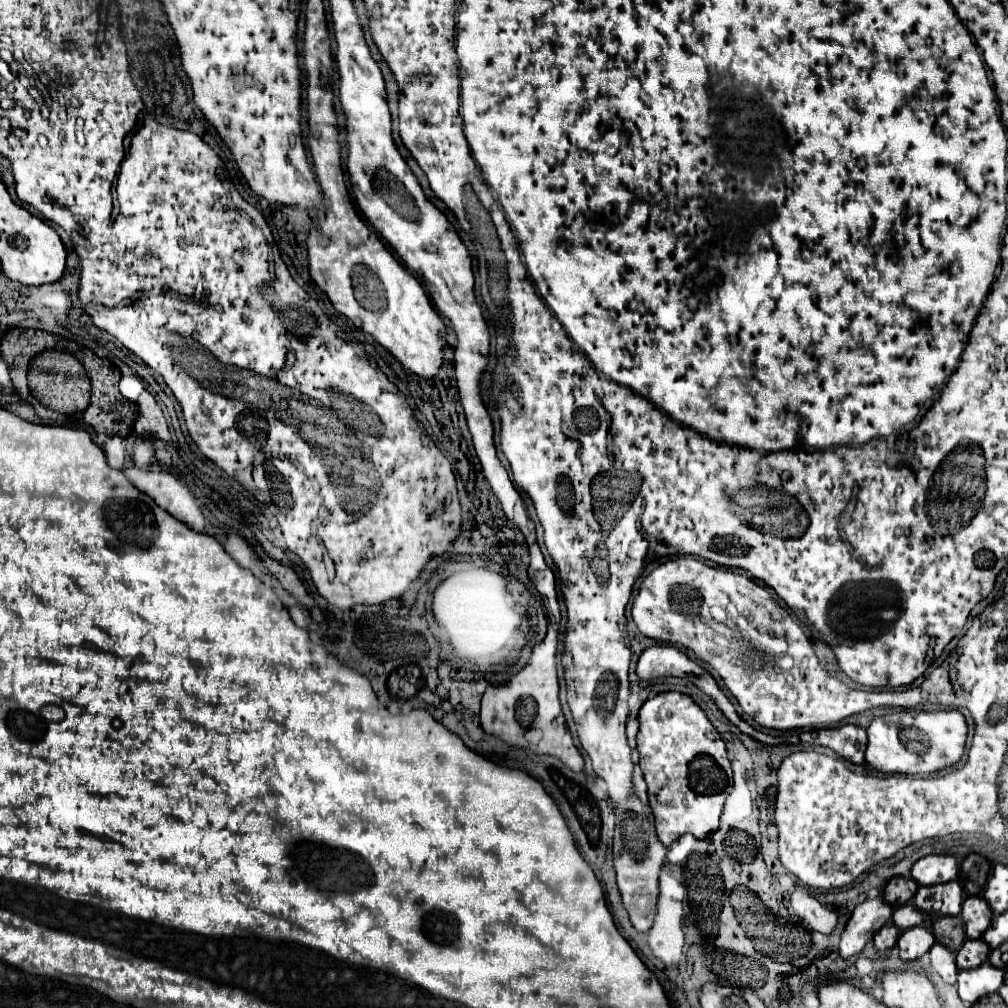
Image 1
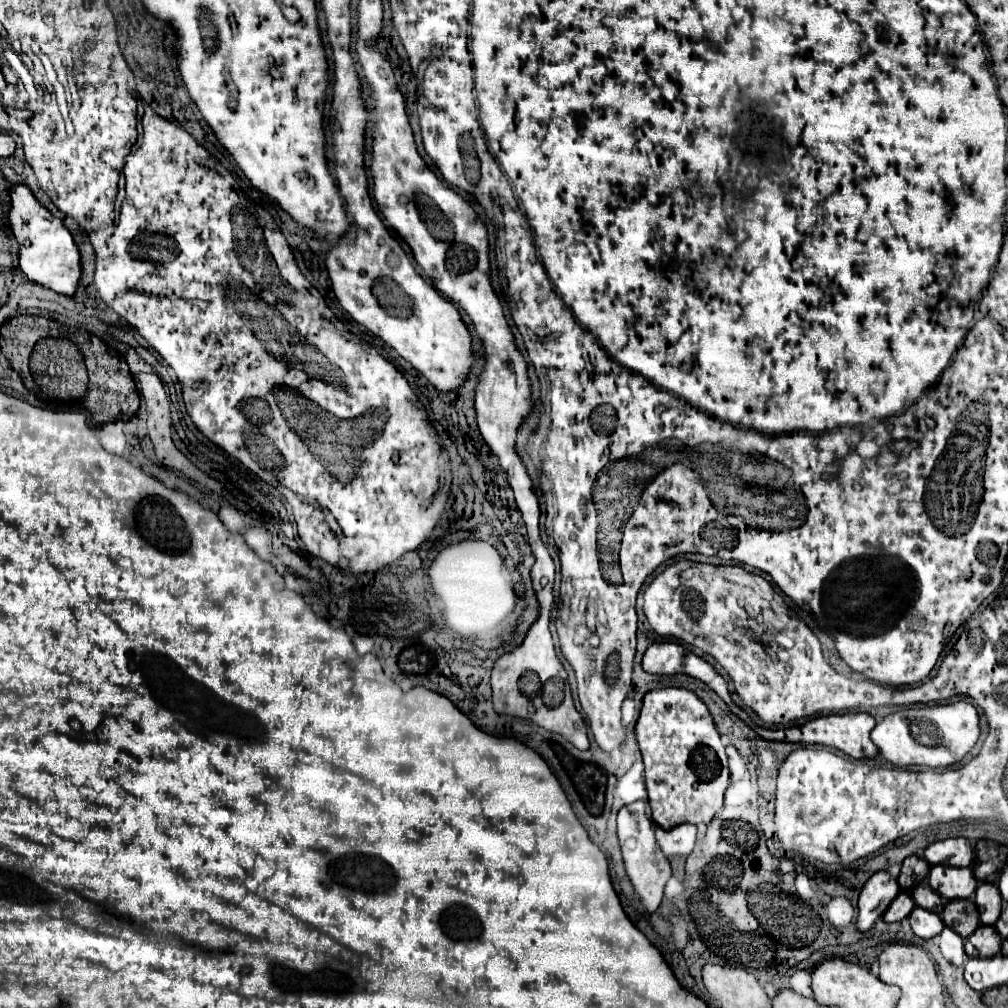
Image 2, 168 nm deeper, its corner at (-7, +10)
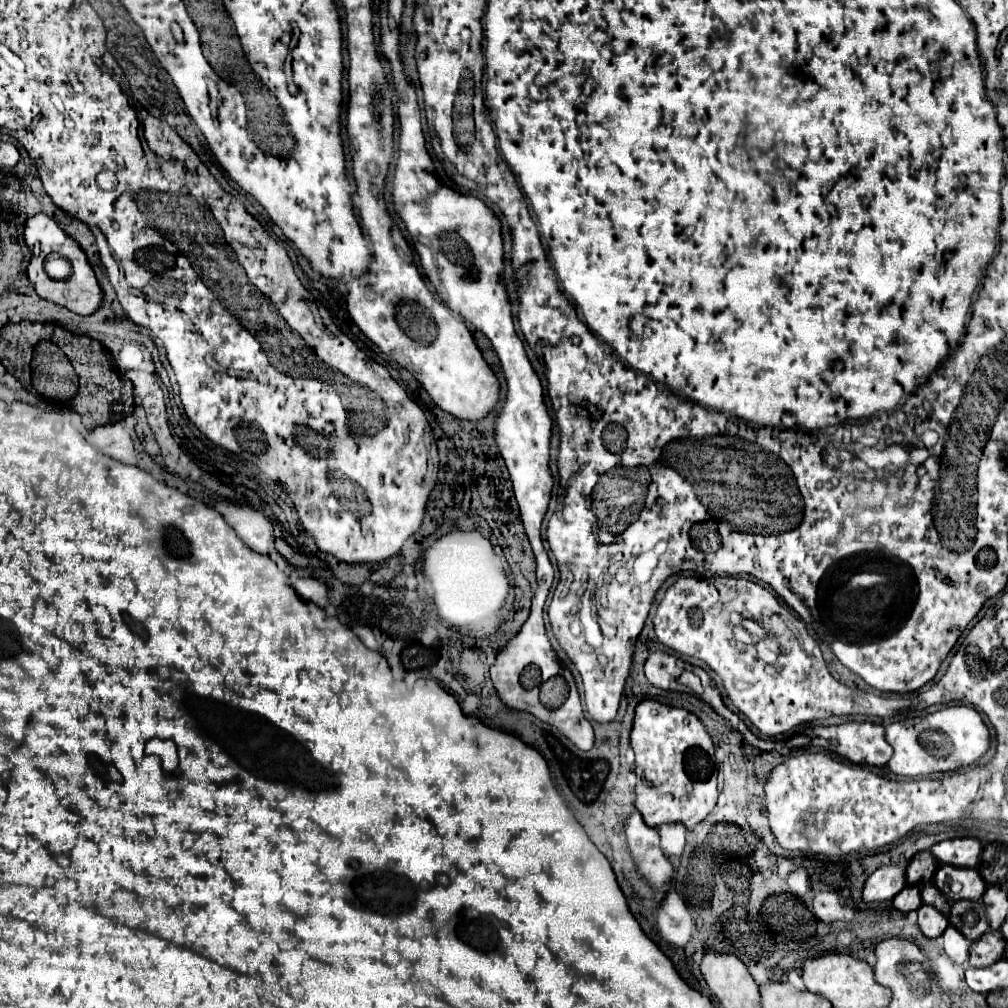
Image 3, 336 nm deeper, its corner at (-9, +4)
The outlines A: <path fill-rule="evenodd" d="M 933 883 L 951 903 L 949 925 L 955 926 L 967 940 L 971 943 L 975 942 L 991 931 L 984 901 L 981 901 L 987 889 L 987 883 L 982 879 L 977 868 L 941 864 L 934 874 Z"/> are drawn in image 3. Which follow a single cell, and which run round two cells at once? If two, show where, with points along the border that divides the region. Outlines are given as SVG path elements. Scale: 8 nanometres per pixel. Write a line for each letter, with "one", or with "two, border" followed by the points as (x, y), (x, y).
A: two, border (980, 900), (963, 898), (951, 903)

